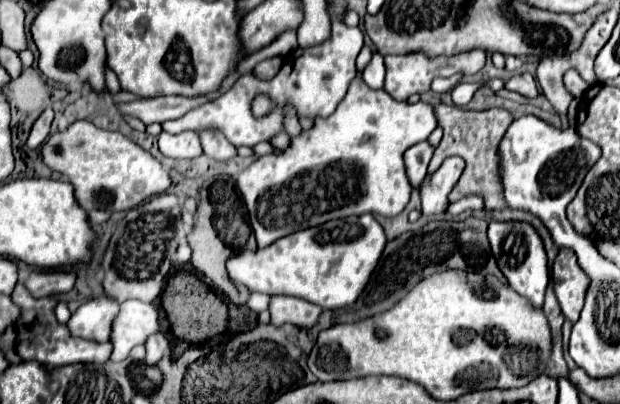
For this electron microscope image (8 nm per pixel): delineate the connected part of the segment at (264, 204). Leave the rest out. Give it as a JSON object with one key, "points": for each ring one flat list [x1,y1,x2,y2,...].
{"points":[[358,74,350,82,348,94,338,104,334,114,328,118,314,118,314,126,310,130,302,130,296,138,290,138,286,150,258,158,238,176,238,188,248,206,258,248,264,248,296,230,320,226,336,218,348,218,366,212,388,218,398,216,406,208,412,194,404,166,404,152,410,146,426,140,436,126,438,120,432,104,396,102,384,90,372,90]]}

